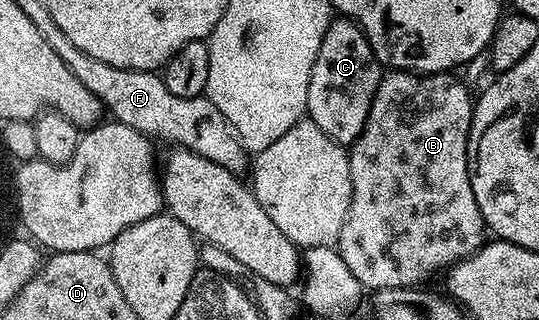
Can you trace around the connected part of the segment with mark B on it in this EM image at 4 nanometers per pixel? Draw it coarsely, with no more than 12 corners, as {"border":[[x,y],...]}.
{"border":[[390,70],[348,148],[336,250],[370,292],[487,239],[474,96]]}

